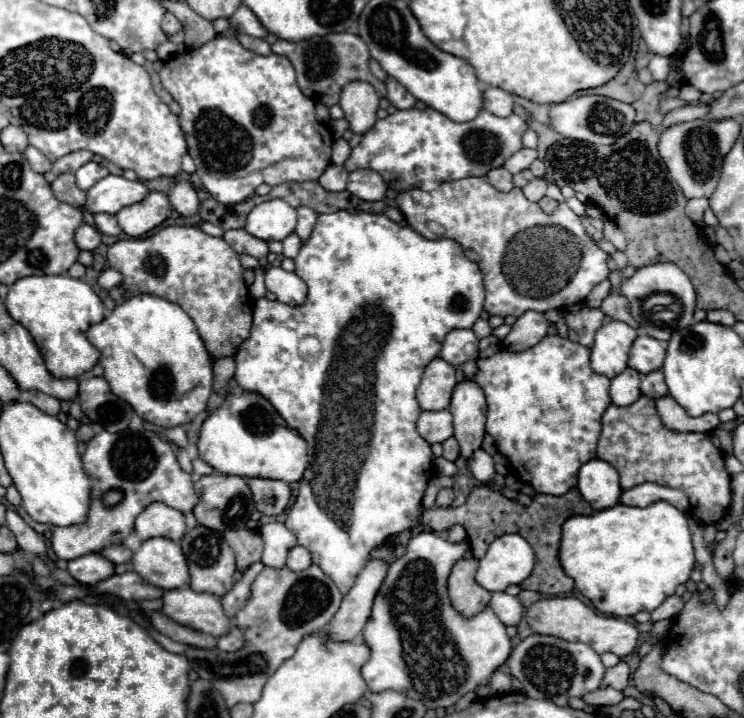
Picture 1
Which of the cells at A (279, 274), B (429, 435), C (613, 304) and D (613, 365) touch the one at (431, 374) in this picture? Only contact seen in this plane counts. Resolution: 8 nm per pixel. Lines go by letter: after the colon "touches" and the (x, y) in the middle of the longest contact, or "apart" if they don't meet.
A: apart
B: touches (435, 410)
C: apart
D: apart

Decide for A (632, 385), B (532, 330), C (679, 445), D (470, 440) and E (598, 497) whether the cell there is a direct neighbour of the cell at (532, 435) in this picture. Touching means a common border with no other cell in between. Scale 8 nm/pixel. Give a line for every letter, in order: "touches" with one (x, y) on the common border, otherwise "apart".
A: touches (608, 391)
B: touches (524, 349)
C: touches (600, 430)
D: touches (485, 401)
E: touches (585, 462)

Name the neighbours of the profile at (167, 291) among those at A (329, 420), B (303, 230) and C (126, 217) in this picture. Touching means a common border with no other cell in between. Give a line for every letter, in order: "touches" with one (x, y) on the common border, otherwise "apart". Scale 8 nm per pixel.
A: touches (249, 330)
B: apart
C: touches (135, 237)

